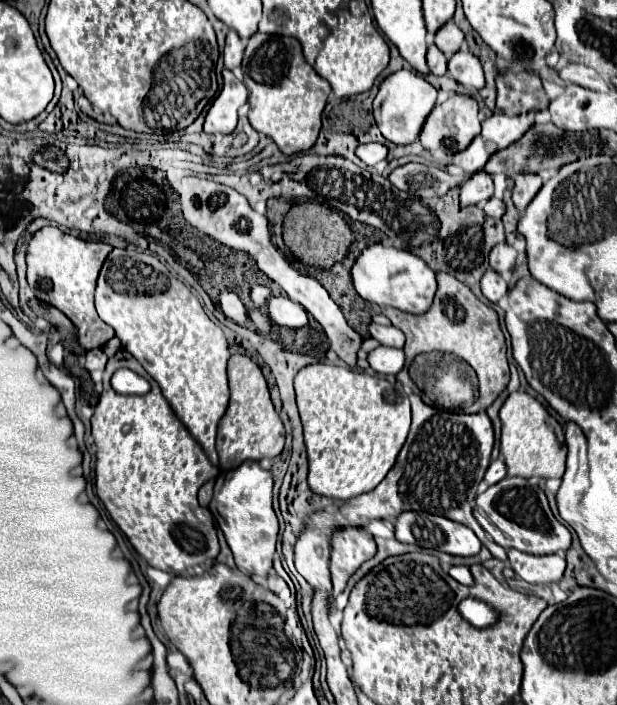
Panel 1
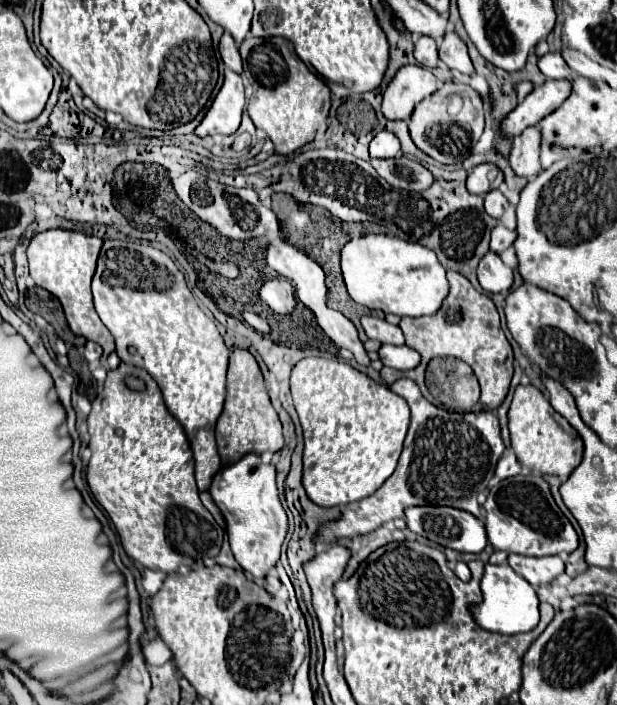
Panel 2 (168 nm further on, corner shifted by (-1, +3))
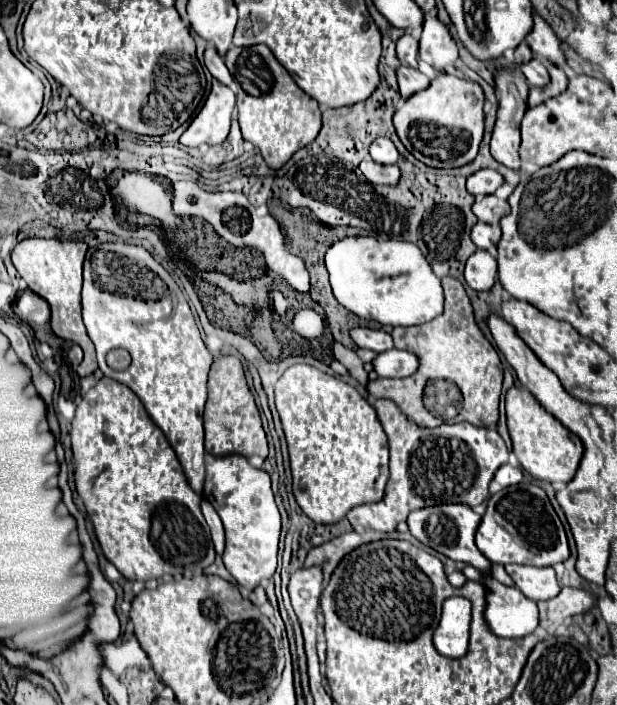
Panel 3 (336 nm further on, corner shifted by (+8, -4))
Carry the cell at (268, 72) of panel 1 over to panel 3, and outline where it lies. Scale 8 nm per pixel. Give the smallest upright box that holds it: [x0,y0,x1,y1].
[226,45,322,169]

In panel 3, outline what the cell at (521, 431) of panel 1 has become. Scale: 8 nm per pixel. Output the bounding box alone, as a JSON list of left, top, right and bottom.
[506,387,584,483]

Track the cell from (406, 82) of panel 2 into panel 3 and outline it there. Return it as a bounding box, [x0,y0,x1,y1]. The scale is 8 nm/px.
[396,65,430,99]

